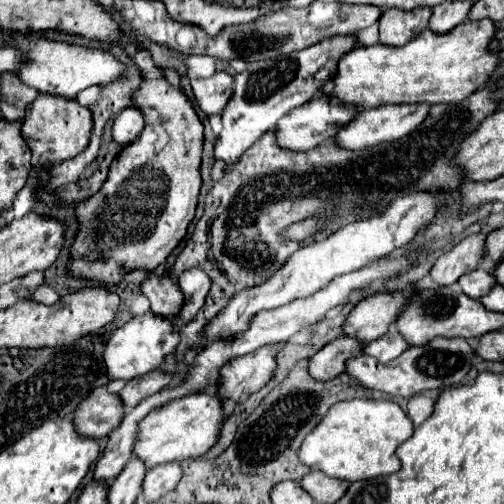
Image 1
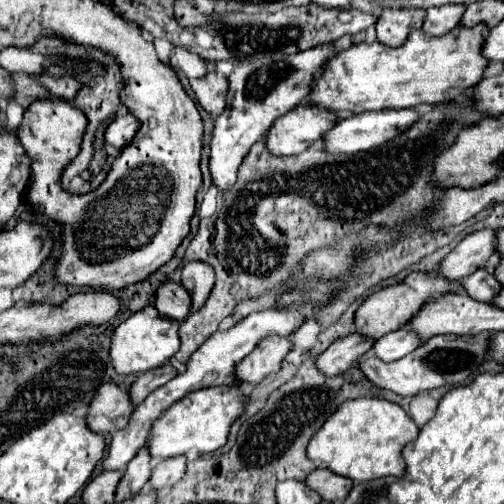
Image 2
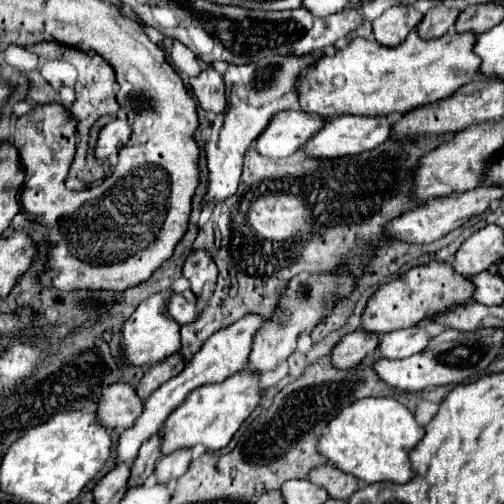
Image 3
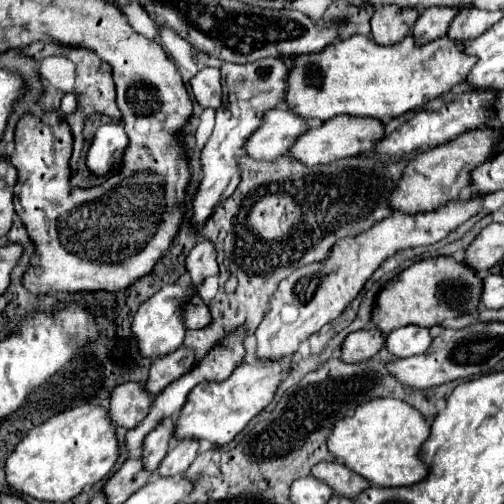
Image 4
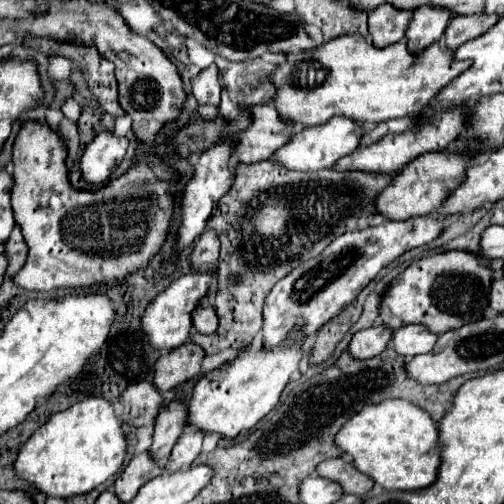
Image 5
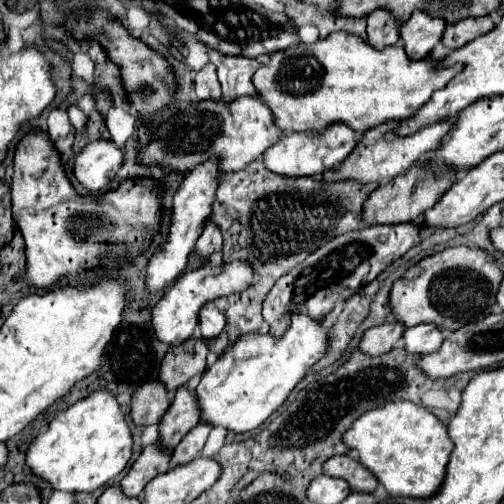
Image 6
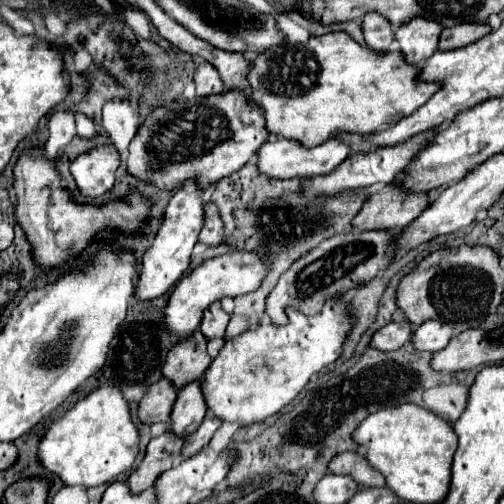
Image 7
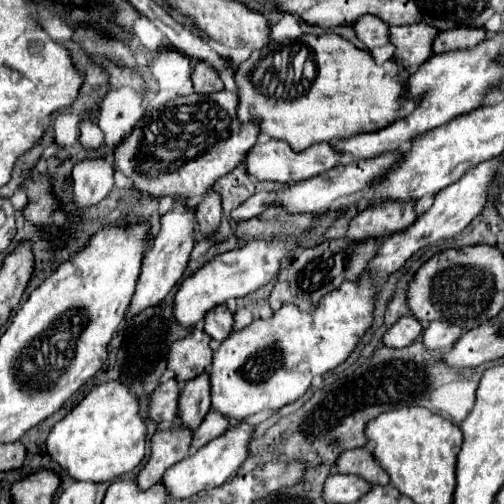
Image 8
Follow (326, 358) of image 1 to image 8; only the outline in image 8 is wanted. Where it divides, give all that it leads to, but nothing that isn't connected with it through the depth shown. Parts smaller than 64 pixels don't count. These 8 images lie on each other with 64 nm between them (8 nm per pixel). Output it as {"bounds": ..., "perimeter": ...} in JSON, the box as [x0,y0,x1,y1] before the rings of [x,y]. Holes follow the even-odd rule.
{"bounds":[384,316,424,348],"perimeter":[[[404,316],[384,334],[384,344],[390,348],[404,348],[408,344],[414,344],[420,338],[422,330],[424,326],[420,324],[420,320],[416,320],[414,316]]]}

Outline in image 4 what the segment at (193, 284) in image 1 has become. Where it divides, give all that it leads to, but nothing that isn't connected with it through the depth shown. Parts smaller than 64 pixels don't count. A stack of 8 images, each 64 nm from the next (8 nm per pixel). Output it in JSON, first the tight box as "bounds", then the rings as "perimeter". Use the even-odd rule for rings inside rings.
{"bounds":[186,240,218,284],"perimeter":[[[200,240],[192,252],[186,258],[186,268],[192,276],[194,284],[202,284],[208,276],[218,274],[218,262],[216,262],[216,248],[210,240]]]}

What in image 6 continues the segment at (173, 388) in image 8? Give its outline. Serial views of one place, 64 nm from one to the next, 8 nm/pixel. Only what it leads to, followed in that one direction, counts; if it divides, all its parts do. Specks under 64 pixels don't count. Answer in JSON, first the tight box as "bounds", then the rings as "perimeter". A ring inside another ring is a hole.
{"bounds":[130,382,170,426],"perimeter":[[[146,382],[142,388],[138,388],[132,396],[130,404],[130,416],[134,424],[148,426],[148,424],[158,424],[164,416],[164,412],[170,406],[168,390],[164,384],[156,382]]]}

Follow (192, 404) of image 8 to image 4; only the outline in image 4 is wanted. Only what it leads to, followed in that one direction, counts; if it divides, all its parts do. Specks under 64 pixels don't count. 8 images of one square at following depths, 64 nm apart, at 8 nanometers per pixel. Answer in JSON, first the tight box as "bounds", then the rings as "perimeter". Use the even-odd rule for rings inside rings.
{"bounds":[142,416,176,470],"perimeter":[[[168,416],[166,420],[162,420],[162,422],[154,428],[152,434],[146,436],[142,458],[144,458],[144,466],[146,466],[148,470],[156,470],[156,468],[160,466],[162,458],[166,456],[166,452],[168,452],[168,448],[170,448],[170,442],[172,442],[172,428],[174,428],[174,424],[176,424],[174,418]]]}

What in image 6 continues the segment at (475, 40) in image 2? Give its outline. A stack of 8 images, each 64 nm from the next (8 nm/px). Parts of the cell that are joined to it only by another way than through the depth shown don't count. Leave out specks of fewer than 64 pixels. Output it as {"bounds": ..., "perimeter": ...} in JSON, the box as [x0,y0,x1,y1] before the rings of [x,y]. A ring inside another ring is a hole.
{"bounds":[252,32,460,132],"perimeter":[[[332,32],[324,40],[272,52],[270,60],[252,76],[252,84],[272,110],[272,122],[280,130],[324,132],[324,128],[342,122],[356,132],[366,132],[384,122],[414,116],[460,68],[438,70],[432,60],[408,60],[402,46],[376,50],[354,34]]]}

